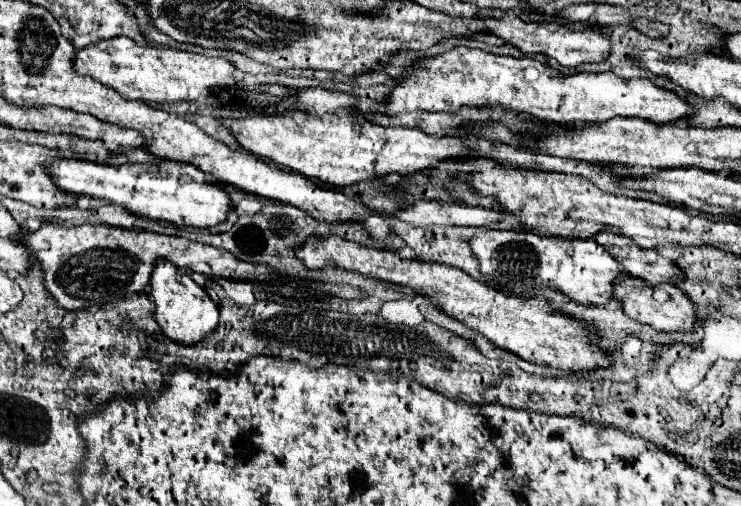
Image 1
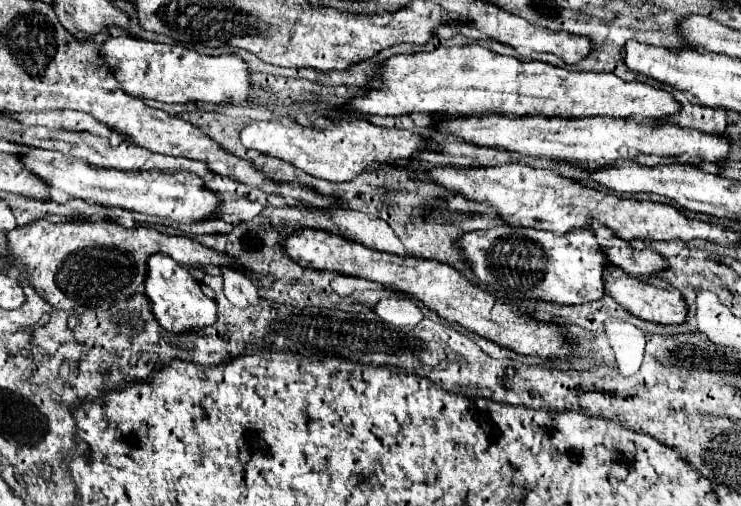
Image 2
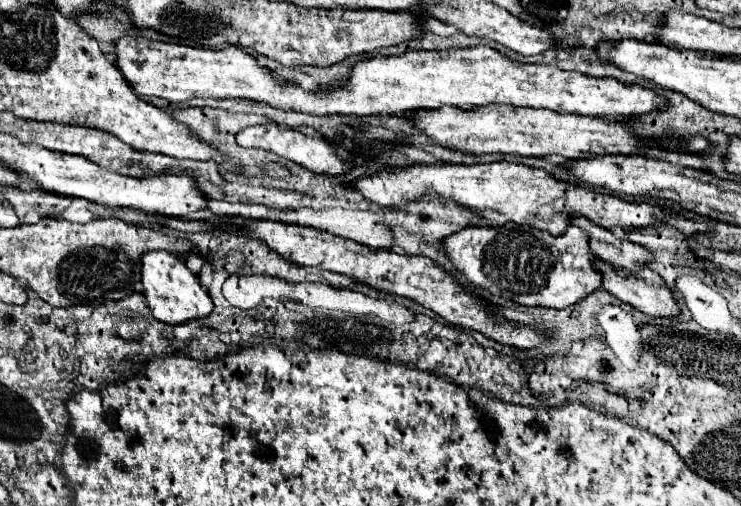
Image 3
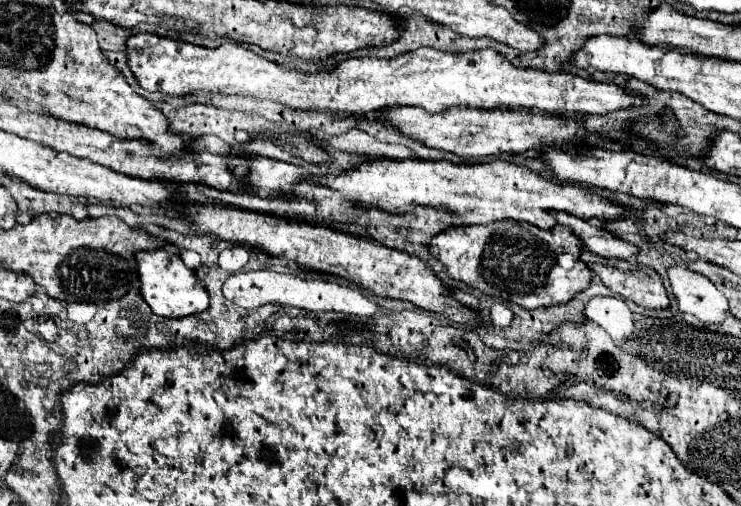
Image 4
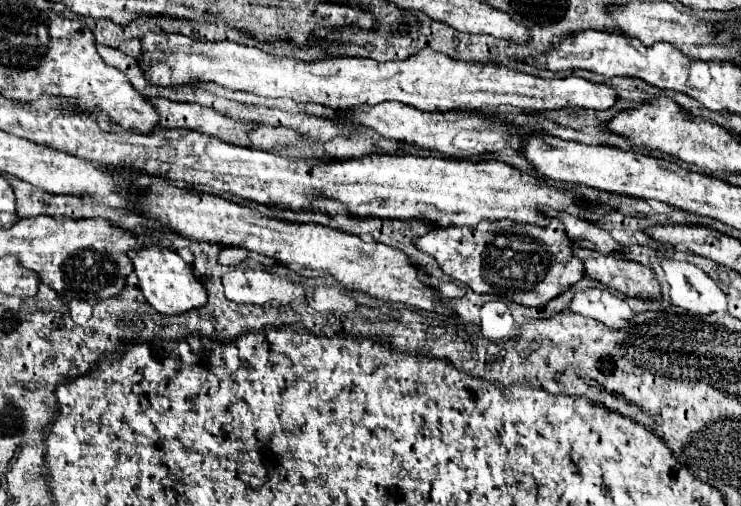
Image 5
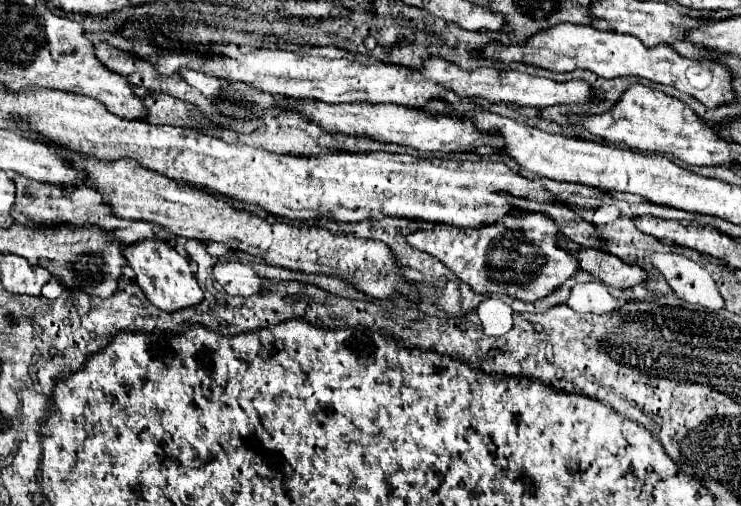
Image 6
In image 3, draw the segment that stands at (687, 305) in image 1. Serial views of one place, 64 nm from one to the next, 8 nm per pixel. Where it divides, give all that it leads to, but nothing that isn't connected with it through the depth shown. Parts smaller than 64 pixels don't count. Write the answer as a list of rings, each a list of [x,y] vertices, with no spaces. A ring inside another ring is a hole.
[[[612,270],[610,276],[604,276],[606,284],[604,290],[608,290],[612,296],[616,296],[620,302],[632,304],[640,312],[648,316],[676,316],[678,306],[672,298],[672,292],[668,286],[654,286],[652,282],[646,282],[634,274],[618,274]]]

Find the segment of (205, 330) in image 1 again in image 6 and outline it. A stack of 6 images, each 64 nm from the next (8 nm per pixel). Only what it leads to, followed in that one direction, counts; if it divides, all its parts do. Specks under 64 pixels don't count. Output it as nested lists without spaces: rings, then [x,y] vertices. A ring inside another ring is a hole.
[[[148,238],[136,244],[130,244],[124,248],[124,258],[128,260],[128,264],[132,266],[134,274],[136,274],[136,282],[140,284],[140,288],[144,290],[146,298],[158,306],[160,310],[166,312],[176,312],[180,308],[188,308],[188,306],[196,306],[204,300],[204,292],[200,290],[188,258],[180,256],[166,240],[160,238]]]

